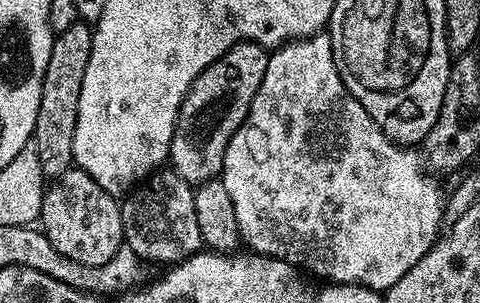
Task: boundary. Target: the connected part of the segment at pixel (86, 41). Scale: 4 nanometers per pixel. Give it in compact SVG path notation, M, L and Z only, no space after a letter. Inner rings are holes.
M80 19L71 27L67 27L67 31L54 36L51 59L47 59L47 71L43 75L39 115L35 119L32 139L36 150L39 151L40 166L46 178L62 177L73 165L79 91L83 91L83 75L87 75L87 59L91 59L92 46L93 30Z

